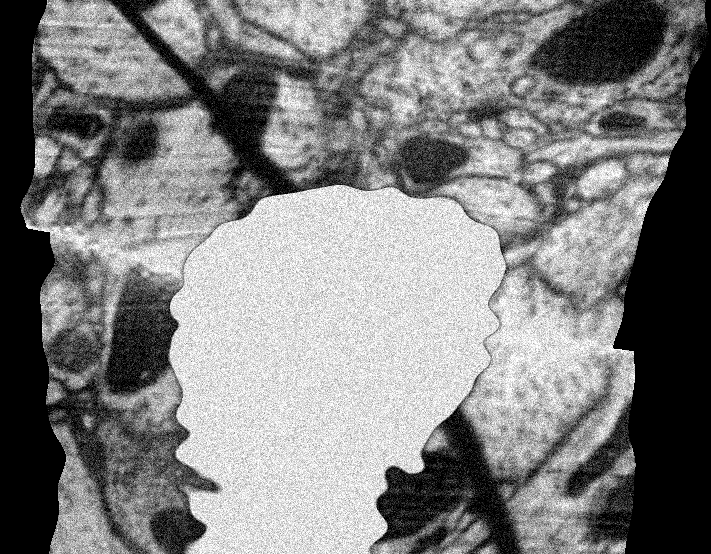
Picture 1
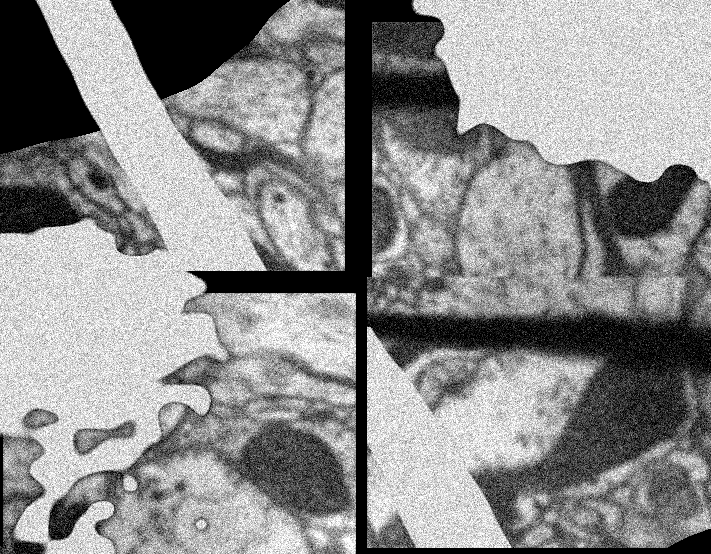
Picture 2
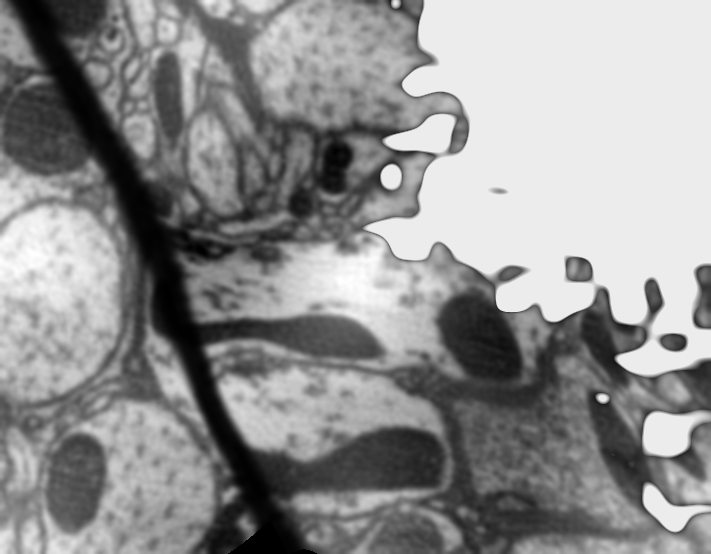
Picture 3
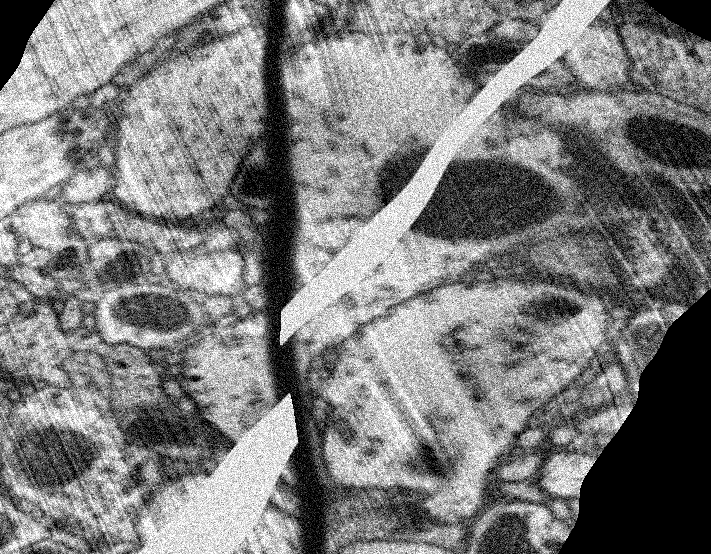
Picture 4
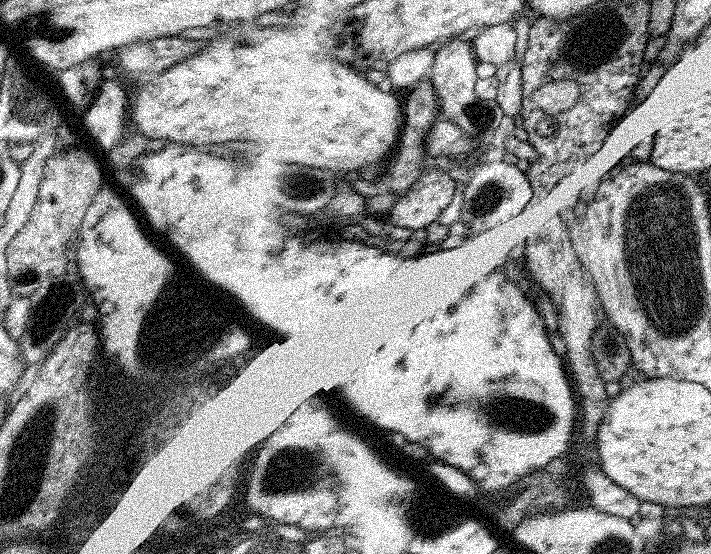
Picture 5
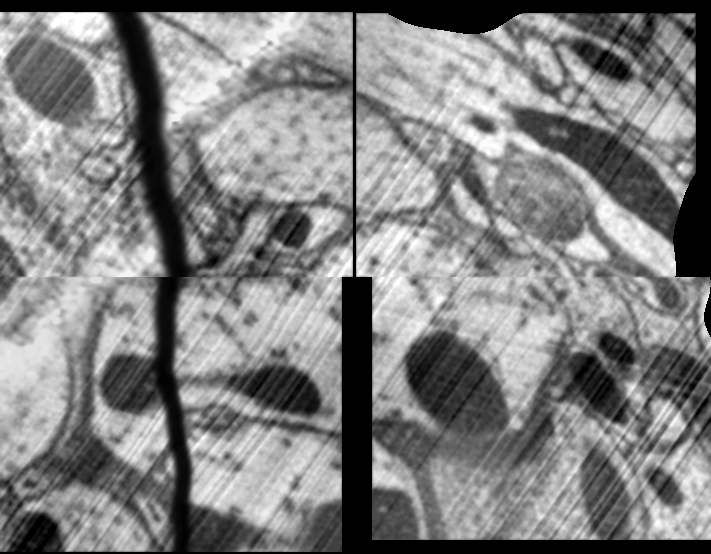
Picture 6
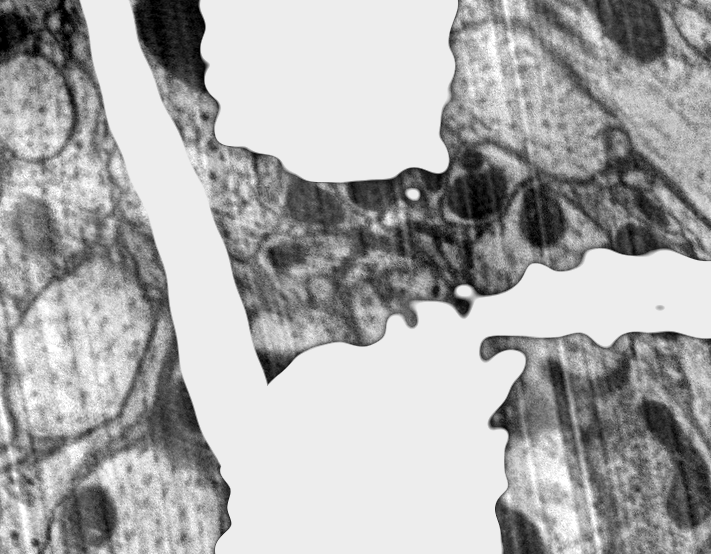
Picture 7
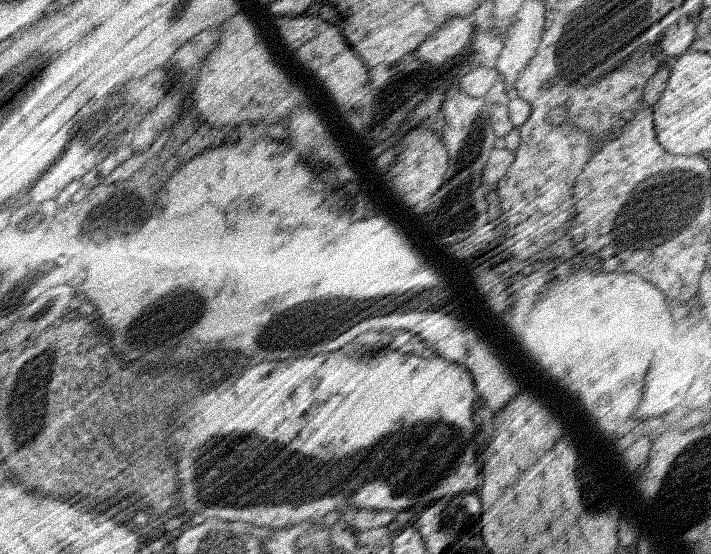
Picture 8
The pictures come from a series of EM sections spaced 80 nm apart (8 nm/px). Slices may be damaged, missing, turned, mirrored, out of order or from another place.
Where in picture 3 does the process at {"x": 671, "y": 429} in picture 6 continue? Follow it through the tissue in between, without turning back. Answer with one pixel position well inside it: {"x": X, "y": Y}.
{"x": 669, "y": 384}

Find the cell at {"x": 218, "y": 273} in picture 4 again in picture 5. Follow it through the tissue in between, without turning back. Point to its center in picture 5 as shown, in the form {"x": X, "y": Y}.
{"x": 426, "y": 199}

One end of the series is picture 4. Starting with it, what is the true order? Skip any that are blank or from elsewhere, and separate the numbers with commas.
4, 5, 6, 3, 8, 2, 1, 7

